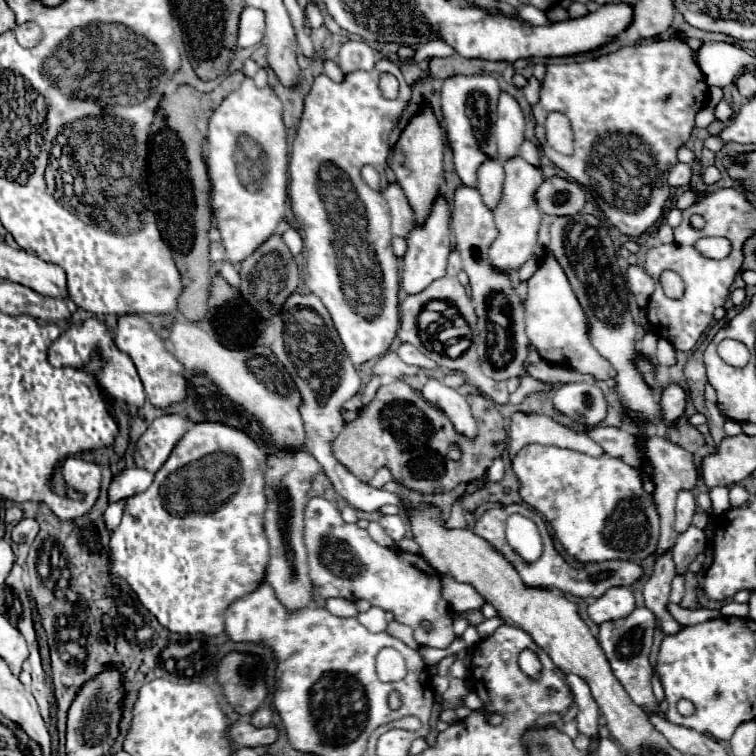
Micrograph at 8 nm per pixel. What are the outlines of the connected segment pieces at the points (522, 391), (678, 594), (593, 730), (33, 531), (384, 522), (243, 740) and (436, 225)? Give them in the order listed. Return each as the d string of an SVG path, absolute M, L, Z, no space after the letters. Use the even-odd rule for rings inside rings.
M525 376L523 378L525 382L509 396L509 402L513 404L513 406L517 406L525 396L529 396L529 394L533 394L533 392L537 392L537 390L543 390L543 388L551 388L551 386L547 386L547 384L543 384L543 382L539 382L539 380L535 380L533 376Z
M677 574L675 578L673 578L673 584L671 584L671 602L675 602L675 604L679 604L681 602L681 598L683 598L683 594L685 594L685 574Z
M567 674L567 684L575 696L575 704L579 708L575 720L579 726L581 734L587 736L597 736L597 720L599 720L599 706L595 702L595 698L591 698L591 688L587 686L587 682L583 682L583 678L579 678L577 674Z
M23 518L11 532L15 544L31 544L39 532L39 526L33 518Z
M383 516L379 520L379 524L387 532L387 536L391 536L395 542L399 542L405 536L405 532L407 532L407 526L405 526L401 516Z
M237 720L235 724L231 724L229 730L229 738L239 744L239 746L251 746L251 748L259 748L259 746L269 746L277 742L277 726L269 724L263 728L255 728L251 722L247 720Z
M439 198L435 206L431 206L431 218L423 222L423 226L411 228L407 236L407 252L403 256L403 274L401 274L401 288L407 294L417 294L425 290L431 282L439 280L447 272L447 258L451 254L451 232L449 232L449 220L451 220L451 210L447 204L447 198Z

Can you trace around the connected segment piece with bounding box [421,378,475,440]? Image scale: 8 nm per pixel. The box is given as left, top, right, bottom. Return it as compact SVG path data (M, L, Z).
M433 378L421 388L421 394L427 402L431 402L435 408L447 414L447 418L451 420L451 424L459 434L463 434L469 440L475 438L475 418L463 394Z

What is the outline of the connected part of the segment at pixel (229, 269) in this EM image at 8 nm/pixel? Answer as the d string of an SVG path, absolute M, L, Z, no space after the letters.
M223 262L223 268L221 268L221 272L219 272L219 274L225 278L225 282L227 282L227 284L231 284L231 286L237 286L237 284L239 284L239 274L237 274L237 270L235 270L235 266L233 266L233 264Z

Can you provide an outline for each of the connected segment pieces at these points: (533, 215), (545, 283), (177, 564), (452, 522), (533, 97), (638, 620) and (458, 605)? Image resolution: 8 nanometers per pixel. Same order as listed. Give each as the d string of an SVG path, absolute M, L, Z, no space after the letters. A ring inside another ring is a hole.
M519 154L515 158L507 158L507 162L503 162L503 168L505 168L503 200L495 208L495 224L499 228L499 236L489 248L489 260L495 268L509 272L509 270L517 270L535 252L537 232L541 226L541 212L533 204L533 192L537 190L537 186L541 186L545 176L541 166L529 164Z
M545 254L537 262L535 274L527 280L529 294L525 300L525 322L527 322L527 336L529 340L539 348L539 354L543 360L553 364L563 364L567 368L575 368L579 372L589 372L597 380L615 378L615 368L607 358L603 358L589 336L587 316L583 314L583 306L579 306L579 300L575 298L575 292L571 290L571 284L567 282L567 276L563 274L563 268L559 262L555 262L553 254Z
M201 422L201 424L191 424L191 428L189 428L189 432L179 440L179 444L173 448L173 452L171 452L171 456L169 456L169 460L159 468L159 472L155 474L155 480L153 480L153 484L143 492L143 494L137 494L137 496L133 496L133 498L129 498L127 500L127 506L125 506L125 510L123 510L123 520L121 520L121 524L113 530L113 534L111 534L111 542L109 542L109 548L111 548L111 558L113 558L113 572L119 576L119 578L123 578L123 580L127 580L129 584L131 584L131 588L135 590L135 594L139 596L139 600L141 600L141 604L167 628L167 630L171 630L171 632L179 632L179 634L221 634L223 632L223 612L225 612L225 608L233 602L233 600L237 600L237 598L241 598L241 596L245 596L245 594L249 594L249 592L253 592L261 582L263 582L263 578L265 578L265 568L267 568L267 562L269 562L269 542L267 542L267 536L265 536L265 530L263 530L263 516L265 516L265 510L267 510L267 502L265 502L265 486L263 486L263 470L267 470L267 454L265 452L261 452L259 448L257 448L257 444L247 436L247 434L243 434L241 430L235 430L235 428L229 428L229 426L225 426L225 424L219 424L219 422Z
M461 494L457 500L455 500L455 504L453 504L453 512L451 512L451 518L447 520L447 526L449 528L465 528L465 520L463 520L463 508L461 508L461 500L465 498L467 494Z
M531 76L529 78L529 84L523 88L523 92L525 92L525 98L527 98L527 102L531 104L531 106L535 106L535 102L539 102L539 82Z
M641 606L641 608L635 608L627 618L621 618L621 620L611 620L611 622L603 622L599 626L599 644L607 656L607 660L611 662L611 668L613 668L613 674L619 678L619 682L623 684L623 688L627 690L627 694L631 696L631 700L637 704L637 706L647 706L647 710L659 710L659 714L663 714L665 718L665 712L661 710L655 694L653 694L653 688L651 688L651 674L653 674L653 668L649 664L649 652L651 652L651 646L653 646L653 634L655 634L655 614L651 614L651 610L647 610L647 606Z
M441 578L441 580L443 580L443 598L449 602L449 606L455 612L481 610L481 606L485 604L483 598L479 598L479 594L475 594L473 586L455 582L453 578Z

